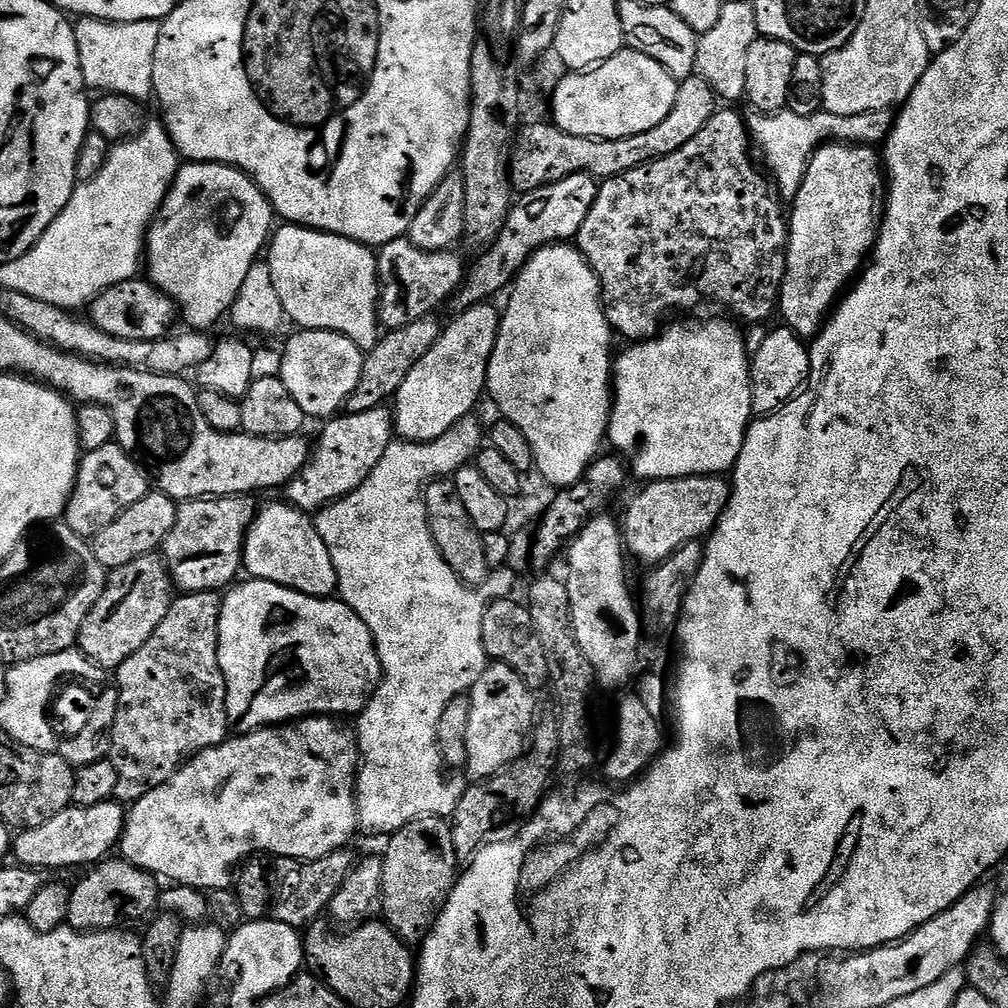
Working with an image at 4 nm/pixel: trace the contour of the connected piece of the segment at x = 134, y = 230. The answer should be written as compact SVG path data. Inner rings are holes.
M152 122L145 123L143 129L137 136L133 136L130 140L119 141L115 145L116 148L104 160L104 165L101 166L100 172L96 172L88 181L77 183L75 190L72 191L70 202L66 202L66 206L54 218L54 222L50 222L50 226L42 234L42 238L38 238L38 242L34 242L34 246L26 254L22 254L18 259L7 265L9 284L6 284L7 291L17 292L18 294L26 294L30 298L38 298L38 302L46 302L50 306L58 306L59 308L67 308L69 310L80 310L83 306L91 305L100 293L105 292L108 288L118 286L127 280L137 279L139 270L142 268L142 257L146 252L146 237L148 227L152 224L153 218L156 216L156 211L159 210L161 202L166 198L168 187L172 184L172 180L176 177L176 169L178 167L178 153L176 146L168 137L168 129L163 123Z

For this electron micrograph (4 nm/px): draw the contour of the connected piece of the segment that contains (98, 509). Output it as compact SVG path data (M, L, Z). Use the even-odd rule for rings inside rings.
M113 442L93 452L84 452L80 466L76 469L76 485L72 487L72 497L64 507L63 523L75 536L91 538L101 528L110 526L122 510L134 506L150 491L150 480L145 469L131 456L127 456L120 445Z

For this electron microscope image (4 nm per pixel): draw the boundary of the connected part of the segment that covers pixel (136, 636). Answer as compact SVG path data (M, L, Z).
M159 555L134 558L134 562L126 562L126 566L111 569L104 581L102 594L94 602L94 606L86 614L80 627L80 633L76 638L79 651L83 652L86 659L92 661L98 668L105 670L119 668L122 662L126 662L126 658L130 658L130 654L134 654L138 650L142 650L142 646L146 646L150 634L154 634L154 630L158 630L158 622L162 622L162 618L166 618L173 599L174 585L168 579L168 569L164 567L163 559Z

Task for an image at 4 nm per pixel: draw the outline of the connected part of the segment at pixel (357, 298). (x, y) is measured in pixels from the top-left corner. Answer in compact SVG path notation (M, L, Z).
M290 223L280 227L271 233L266 263L270 266L270 278L274 278L274 290L278 290L278 298L282 298L285 317L291 323L293 320L297 329L337 332L350 338L361 350L374 347L382 335L378 311L380 277L376 275L377 253L367 244L359 244L332 232L318 232L314 228Z

